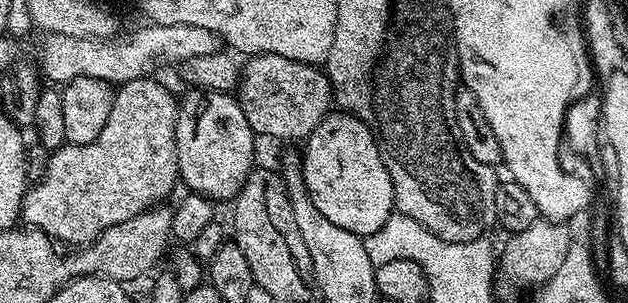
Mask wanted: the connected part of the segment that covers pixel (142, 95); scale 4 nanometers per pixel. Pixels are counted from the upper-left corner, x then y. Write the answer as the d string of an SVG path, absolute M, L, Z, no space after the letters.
M148 76L122 83L114 91L113 108L109 108L109 120L105 120L101 136L89 144L68 144L52 153L45 176L23 198L21 218L28 227L45 232L56 243L68 242L68 247L78 248L98 240L105 228L121 224L121 220L129 220L167 200L175 182L177 186L180 181L175 139L179 102L155 80Z

